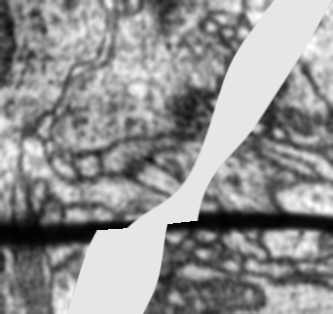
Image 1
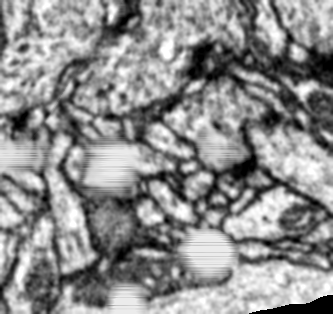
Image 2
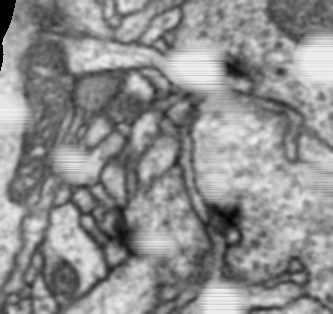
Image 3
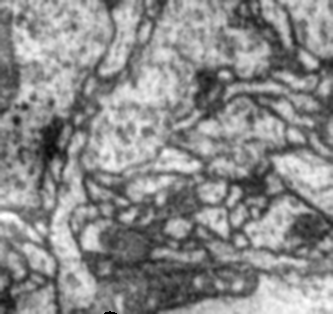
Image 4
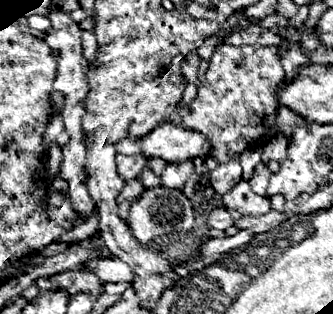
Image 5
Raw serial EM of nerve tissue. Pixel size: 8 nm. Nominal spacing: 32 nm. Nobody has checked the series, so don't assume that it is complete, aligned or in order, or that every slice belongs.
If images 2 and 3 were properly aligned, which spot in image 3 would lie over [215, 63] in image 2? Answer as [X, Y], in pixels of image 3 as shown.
[220, 231]

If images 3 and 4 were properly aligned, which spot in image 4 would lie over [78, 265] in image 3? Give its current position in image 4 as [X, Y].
[292, 216]

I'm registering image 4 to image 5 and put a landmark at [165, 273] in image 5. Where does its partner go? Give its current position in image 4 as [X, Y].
[89, 289]

